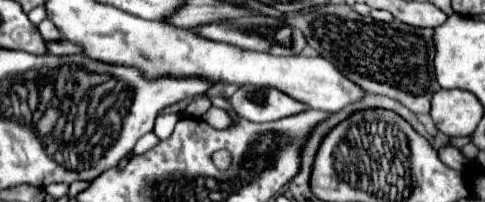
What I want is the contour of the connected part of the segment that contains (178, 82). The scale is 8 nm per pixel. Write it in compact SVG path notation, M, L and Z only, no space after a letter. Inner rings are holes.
M129 70L127 74L127 86L133 88L133 102L131 108L127 112L127 116L123 118L123 126L119 130L117 140L113 142L113 146L105 152L105 168L113 168L121 162L121 158L125 158L125 154L129 154L129 150L133 150L135 142L153 130L153 122L157 118L157 114L167 108L173 106L185 98L193 98L197 94L205 94L207 88L211 86L211 82L203 80L203 78L157 78L157 80L145 80L137 70Z

